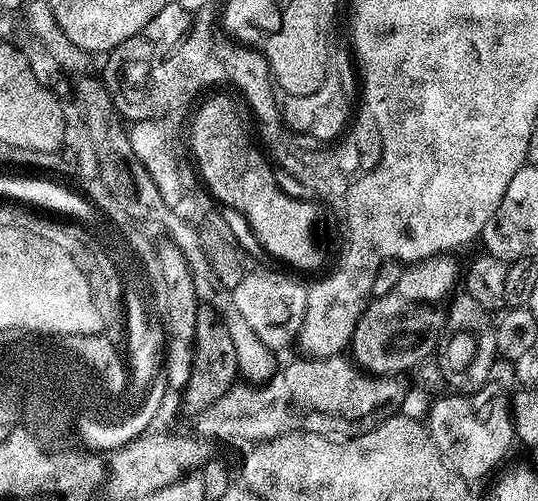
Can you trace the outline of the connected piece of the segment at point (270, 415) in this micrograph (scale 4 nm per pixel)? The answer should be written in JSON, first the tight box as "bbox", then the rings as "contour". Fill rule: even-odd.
{"bbox":[195,356,402,444],"contour":[[[337,356],[335,358],[310,358],[305,357],[304,362],[292,362],[288,367],[286,365],[276,371],[276,374],[268,382],[261,385],[249,385],[249,384],[233,384],[228,391],[218,398],[215,404],[211,406],[209,410],[204,411],[203,414],[199,415],[195,419],[196,430],[195,433],[199,435],[201,439],[204,438],[242,438],[244,441],[250,444],[259,444],[261,442],[268,442],[272,438],[277,438],[283,434],[295,434],[297,432],[302,434],[322,434],[325,438],[336,438],[338,432],[336,430],[344,430],[342,432],[344,438],[357,438],[365,430],[372,430],[377,423],[376,406],[384,406],[392,397],[401,393],[402,387],[400,388],[401,379],[396,376],[373,376],[372,374],[365,372],[359,366],[356,365],[355,361],[349,360],[344,356]]]}

